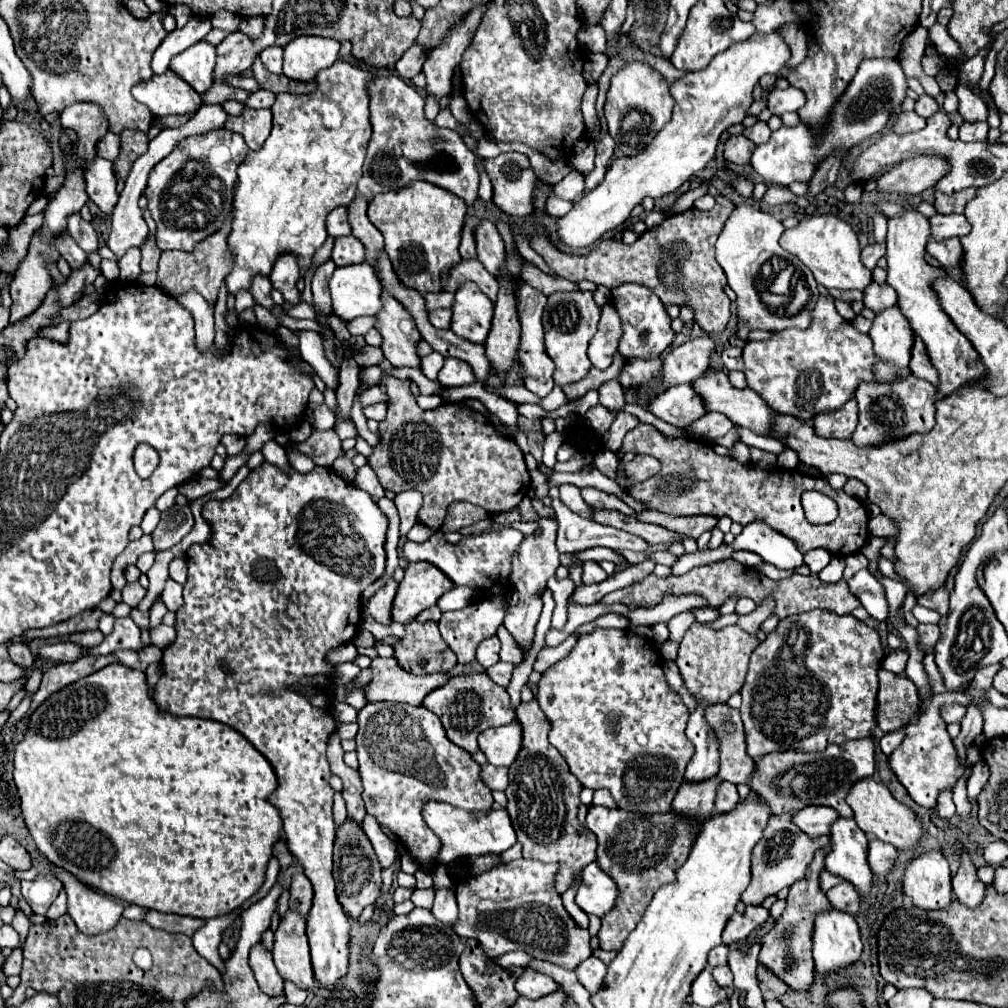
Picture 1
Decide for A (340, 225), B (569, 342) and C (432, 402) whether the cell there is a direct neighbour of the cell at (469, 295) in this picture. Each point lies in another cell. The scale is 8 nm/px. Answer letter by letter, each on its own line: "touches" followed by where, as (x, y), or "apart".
A: apart
B: apart
C: apart

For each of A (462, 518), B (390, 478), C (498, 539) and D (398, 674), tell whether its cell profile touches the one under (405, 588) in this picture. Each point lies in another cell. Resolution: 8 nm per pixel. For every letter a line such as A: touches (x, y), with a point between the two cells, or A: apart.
A: apart
B: apart
C: touches (436, 566)
D: apart

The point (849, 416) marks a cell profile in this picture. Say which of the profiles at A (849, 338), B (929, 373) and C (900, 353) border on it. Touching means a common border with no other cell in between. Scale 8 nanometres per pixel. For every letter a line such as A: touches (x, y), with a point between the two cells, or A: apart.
A: touches (832, 409)
B: apart
C: apart

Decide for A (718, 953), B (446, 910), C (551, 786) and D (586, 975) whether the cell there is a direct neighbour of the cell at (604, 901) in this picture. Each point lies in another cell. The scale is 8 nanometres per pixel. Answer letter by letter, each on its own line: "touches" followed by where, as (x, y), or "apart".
A: apart
B: apart
C: touches (588, 863)
D: apart

